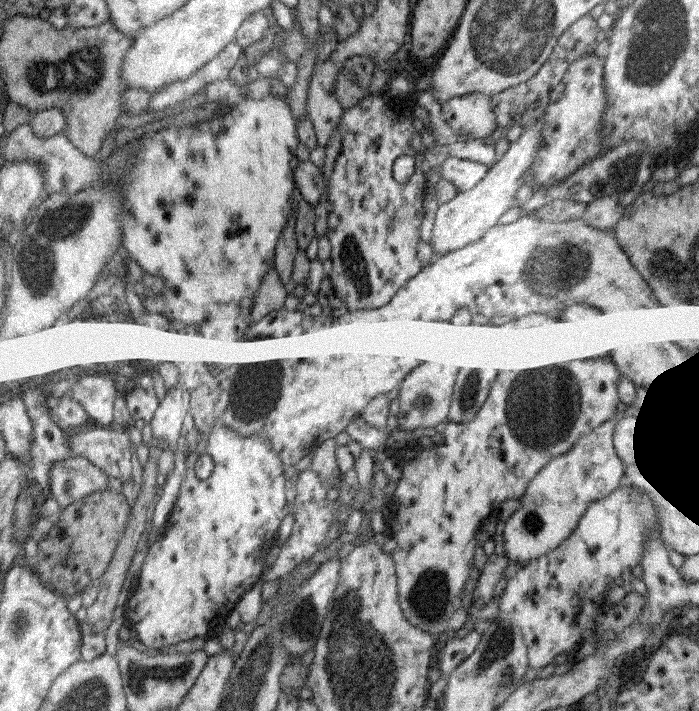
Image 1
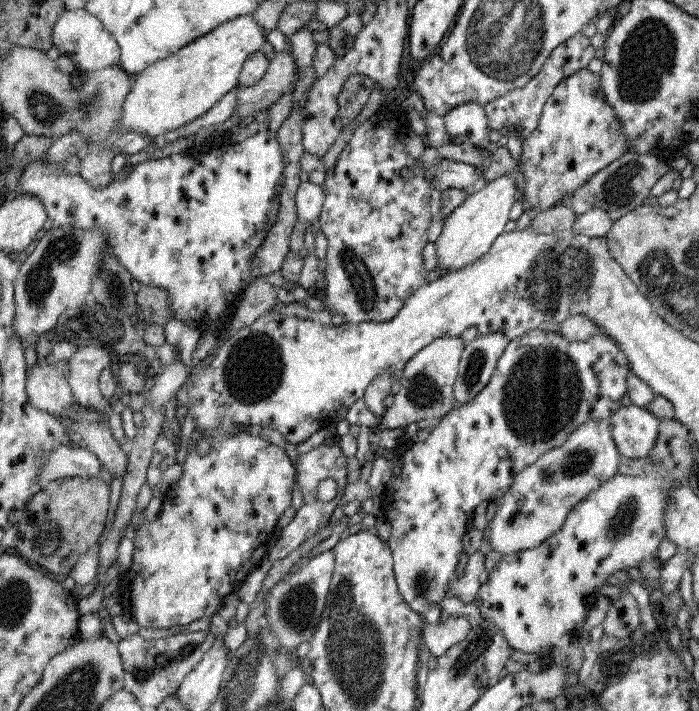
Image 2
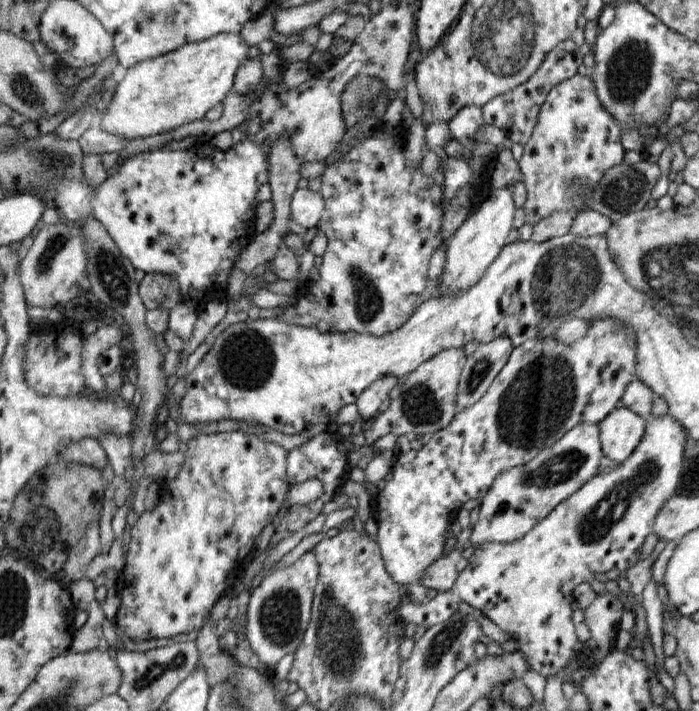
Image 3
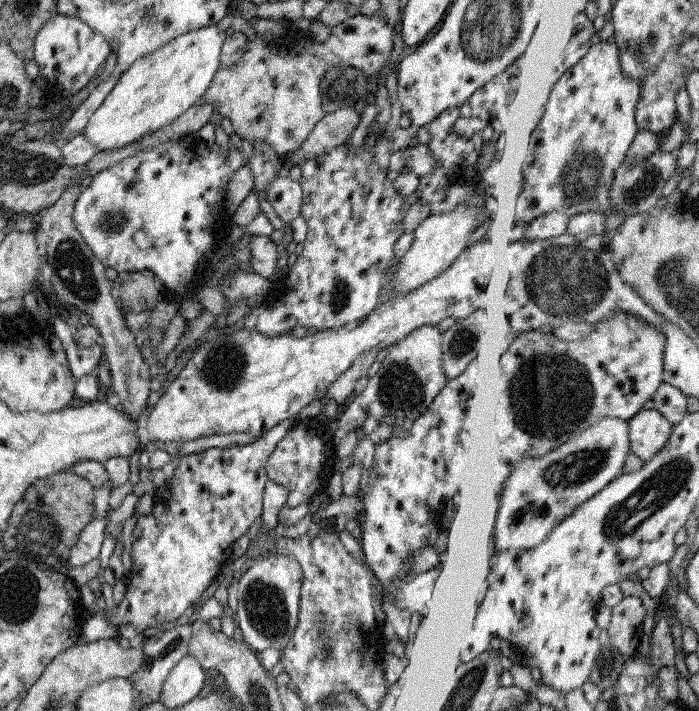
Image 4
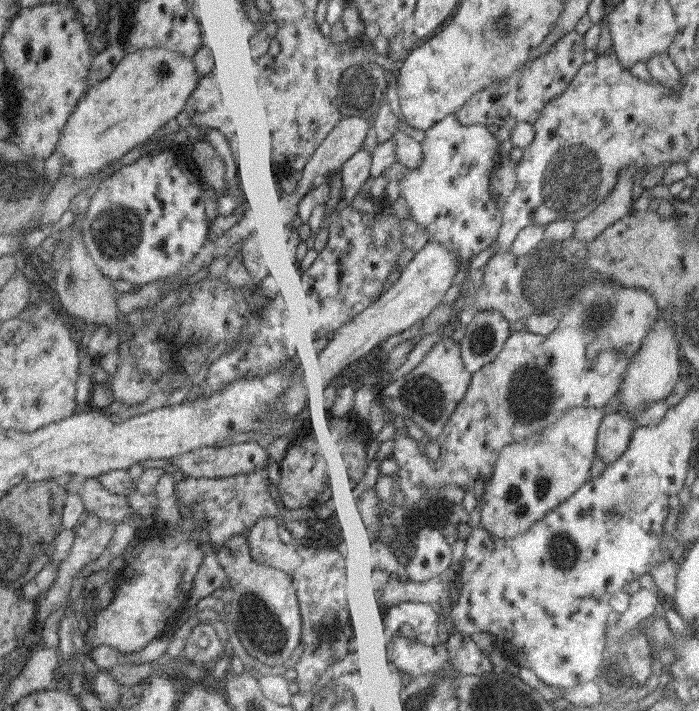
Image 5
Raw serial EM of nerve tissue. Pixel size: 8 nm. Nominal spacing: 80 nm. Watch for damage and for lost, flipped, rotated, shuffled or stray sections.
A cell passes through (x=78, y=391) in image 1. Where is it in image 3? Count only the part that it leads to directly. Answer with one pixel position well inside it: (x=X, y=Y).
(x=104, y=337)

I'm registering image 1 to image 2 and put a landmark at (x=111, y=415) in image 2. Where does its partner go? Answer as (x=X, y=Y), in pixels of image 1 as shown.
(x=123, y=436)

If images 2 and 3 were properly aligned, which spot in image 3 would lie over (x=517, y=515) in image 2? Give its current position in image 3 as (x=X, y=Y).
(x=505, y=513)

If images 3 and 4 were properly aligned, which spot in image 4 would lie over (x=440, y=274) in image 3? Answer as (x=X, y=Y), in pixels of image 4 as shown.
(x=413, y=255)

